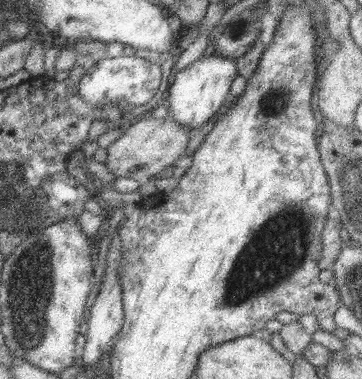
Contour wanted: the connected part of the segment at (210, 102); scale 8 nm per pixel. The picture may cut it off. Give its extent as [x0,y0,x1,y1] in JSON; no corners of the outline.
[169,53,239,130]

